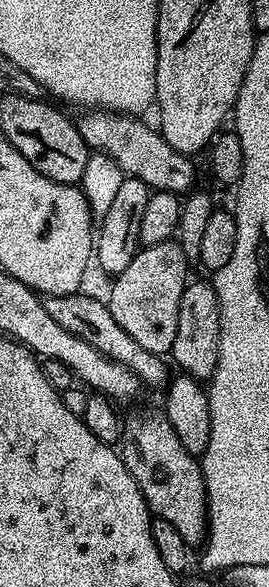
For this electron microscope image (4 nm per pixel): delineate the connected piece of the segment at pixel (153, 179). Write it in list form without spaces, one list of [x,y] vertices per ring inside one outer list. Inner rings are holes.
[[[86,110],[76,123],[80,138],[95,153],[110,156],[126,176],[134,176],[147,184],[154,192],[186,194],[195,187],[198,168],[191,157],[172,150],[157,127],[149,128],[142,118],[113,110]],[[194,184],[194,185],[193,185]]]

